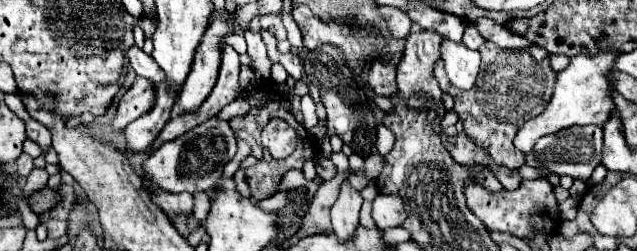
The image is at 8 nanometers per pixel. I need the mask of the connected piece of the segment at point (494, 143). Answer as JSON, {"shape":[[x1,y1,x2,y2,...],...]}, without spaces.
{"shape":[[485,41,479,47,479,53,481,53,481,71,479,71,477,83,473,85,471,91,463,91,463,89,455,91,455,87,449,83,449,79,445,75,441,59,435,63,433,75,439,81,439,87,453,95,453,99,455,99,455,107,453,109,457,111,459,119,463,121,463,127,469,133,469,137,477,145,485,147,495,163,505,165,509,169,519,169,521,165,525,165,525,153,521,153,521,151,517,151,513,147,513,137,523,127,523,123,527,123,529,119,537,117,547,107,547,103,549,103,551,95,553,95,553,85,555,85,555,77,557,75,555,75,555,71,549,65,549,51,543,49,543,47,537,47,537,45,531,45,531,47,525,47,525,49,503,49,503,51,499,51,499,47,495,43]]}

